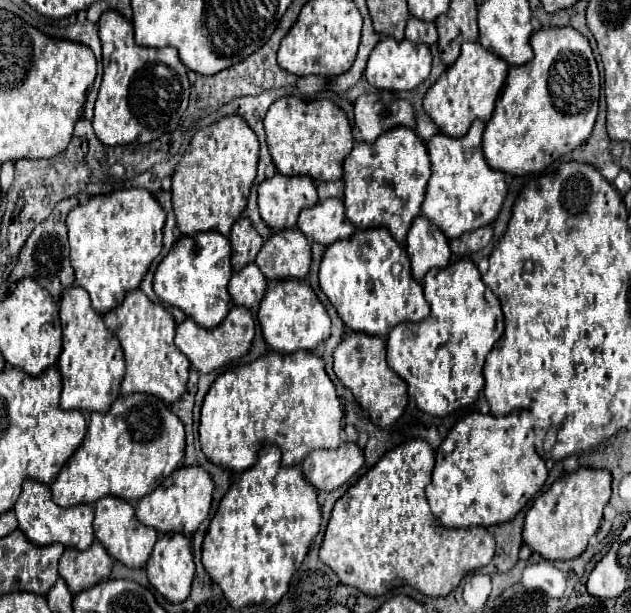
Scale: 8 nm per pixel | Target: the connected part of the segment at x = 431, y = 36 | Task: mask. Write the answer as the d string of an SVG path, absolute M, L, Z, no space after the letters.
M411 17L409 25L405 27L405 39L413 41L413 43L433 45L437 41L437 27L435 27L435 23L427 23L417 17Z

